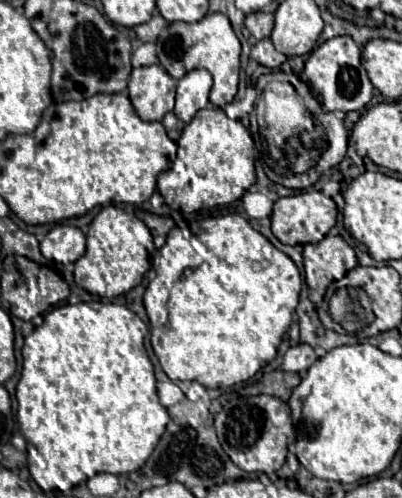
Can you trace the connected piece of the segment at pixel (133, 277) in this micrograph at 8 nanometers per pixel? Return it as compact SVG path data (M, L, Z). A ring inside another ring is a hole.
M108 205L94 217L88 229L86 253L76 261L76 285L100 297L118 297L128 293L144 279L155 252L153 235L143 221L120 205Z

